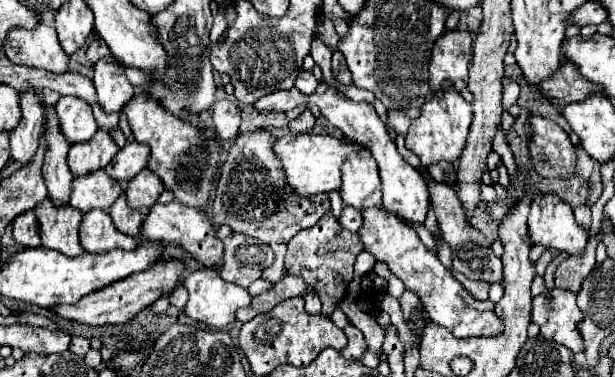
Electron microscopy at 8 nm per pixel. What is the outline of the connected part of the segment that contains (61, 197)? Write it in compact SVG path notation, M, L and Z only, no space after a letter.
M48 107L48 131L46 141L48 149L44 155L44 167L42 177L48 187L48 199L54 203L54 207L62 207L70 199L72 189L72 173L68 171L66 155L68 155L68 143L64 143L64 135L56 131L56 109Z

